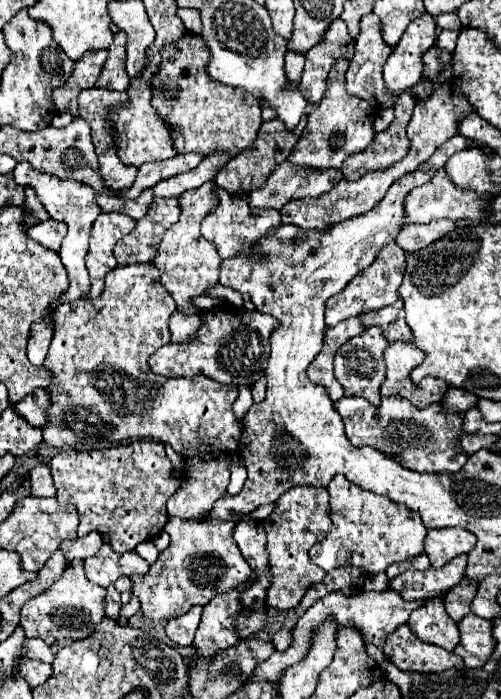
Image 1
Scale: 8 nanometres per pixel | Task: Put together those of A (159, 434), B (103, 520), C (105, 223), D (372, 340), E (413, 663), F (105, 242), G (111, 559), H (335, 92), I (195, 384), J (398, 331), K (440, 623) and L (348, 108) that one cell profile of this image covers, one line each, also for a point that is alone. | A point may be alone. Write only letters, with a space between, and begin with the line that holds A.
A I
B
C F
D
E
G
H L
J
K

